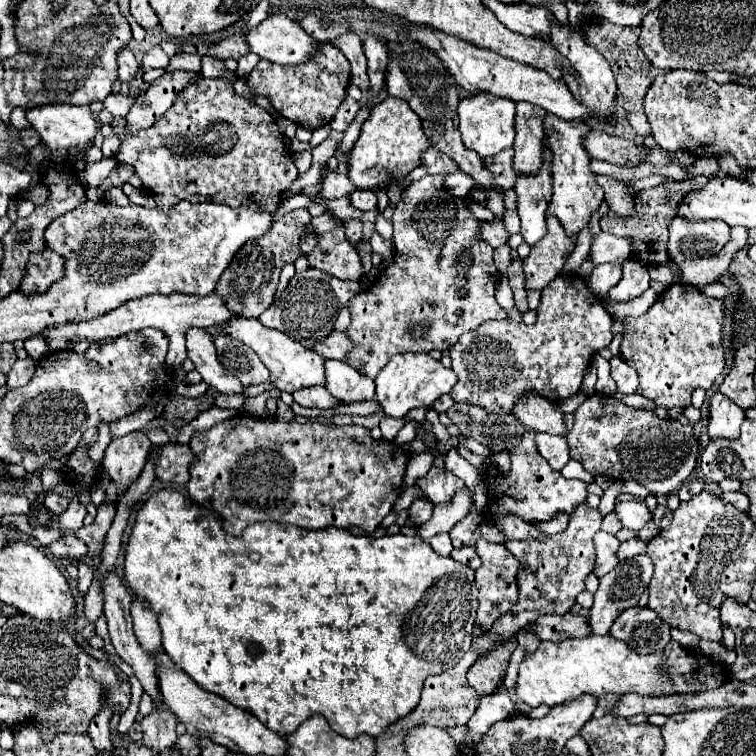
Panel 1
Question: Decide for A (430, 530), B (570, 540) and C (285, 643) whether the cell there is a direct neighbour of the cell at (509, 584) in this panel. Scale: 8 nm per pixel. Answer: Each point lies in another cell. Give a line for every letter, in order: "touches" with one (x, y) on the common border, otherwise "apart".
A: apart
B: touches (517, 582)
C: touches (476, 597)

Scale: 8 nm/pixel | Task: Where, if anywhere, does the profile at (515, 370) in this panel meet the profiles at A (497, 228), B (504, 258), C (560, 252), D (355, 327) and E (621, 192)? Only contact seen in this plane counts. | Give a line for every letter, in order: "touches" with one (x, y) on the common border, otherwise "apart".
A: apart
B: apart
C: touches (550, 282)
D: touches (476, 328)
E: apart

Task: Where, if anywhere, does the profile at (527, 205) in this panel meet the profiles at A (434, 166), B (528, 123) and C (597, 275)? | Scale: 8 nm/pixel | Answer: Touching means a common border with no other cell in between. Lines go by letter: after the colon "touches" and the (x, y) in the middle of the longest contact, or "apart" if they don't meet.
A: apart
B: touches (539, 167)
C: apart

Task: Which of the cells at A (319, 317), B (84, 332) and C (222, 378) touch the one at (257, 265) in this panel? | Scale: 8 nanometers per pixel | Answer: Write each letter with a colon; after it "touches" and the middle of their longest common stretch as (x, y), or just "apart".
A: touches (267, 309)
B: touches (226, 302)
C: apart

